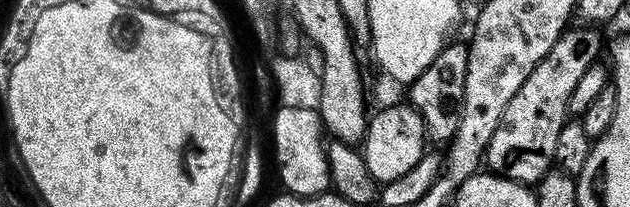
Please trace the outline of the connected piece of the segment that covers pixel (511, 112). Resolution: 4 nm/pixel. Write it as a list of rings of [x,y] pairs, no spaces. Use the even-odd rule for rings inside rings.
[[[567,29],[560,40],[556,40],[552,52],[548,52],[548,56],[532,68],[532,76],[528,76],[520,92],[508,100],[508,108],[504,108],[504,116],[484,155],[485,165],[493,173],[514,182],[536,184],[555,165],[556,139],[560,136],[560,128],[568,120],[568,100],[580,76],[599,61],[598,53],[604,50],[604,42],[602,46],[597,29],[574,29]]]

